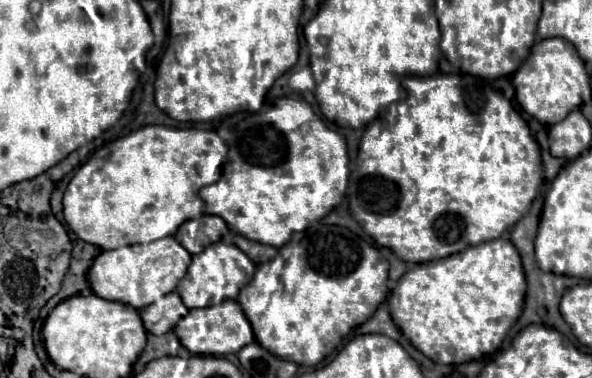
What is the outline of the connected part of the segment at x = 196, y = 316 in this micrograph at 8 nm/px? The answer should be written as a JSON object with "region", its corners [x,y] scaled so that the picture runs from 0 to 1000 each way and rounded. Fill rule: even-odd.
{"region":[[[382,791],[368,807],[341,812],[341,817],[321,817],[314,839],[307,839],[294,870],[304,907],[324,934],[324,939],[382,939],[399,934],[412,913],[429,902],[426,865],[419,844],[412,839],[412,823],[395,791]]]}

